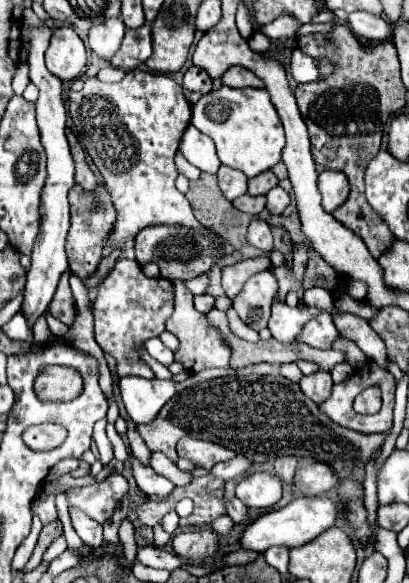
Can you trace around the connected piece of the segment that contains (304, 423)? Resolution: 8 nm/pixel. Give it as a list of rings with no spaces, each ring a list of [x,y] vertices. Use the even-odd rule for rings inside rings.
[[[236,373],[236,375],[212,379],[212,381],[208,381],[208,385],[206,385],[206,381],[196,383],[192,387],[184,389],[182,393],[176,393],[174,399],[170,399],[162,407],[162,411],[158,413],[158,419],[154,419],[154,423],[138,425],[138,433],[150,451],[160,451],[172,461],[178,459],[176,443],[186,435],[186,437],[196,437],[196,439],[210,439],[212,443],[224,445],[224,447],[236,451],[238,455],[248,457],[254,463],[264,463],[264,461],[270,461],[270,459],[276,459],[282,455],[296,455],[296,457],[310,457],[310,455],[314,457],[316,455],[318,461],[332,465],[340,477],[352,475],[358,481],[362,481],[364,467],[368,465],[372,455],[382,447],[382,443],[390,431],[386,431],[386,435],[362,435],[358,431],[338,427],[338,423],[334,423],[330,417],[322,415],[322,409],[312,399],[306,399],[306,395],[302,395],[302,389],[298,387],[298,383],[294,383],[282,375]]]

